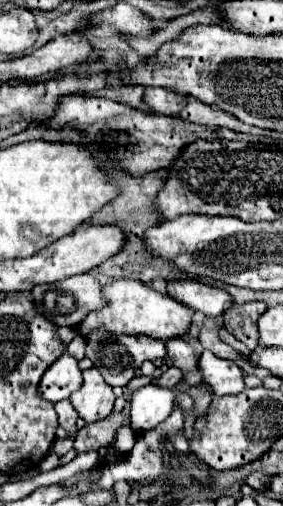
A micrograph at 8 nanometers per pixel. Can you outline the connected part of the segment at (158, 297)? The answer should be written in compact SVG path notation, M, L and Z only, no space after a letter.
M119 278L111 284L103 286L103 294L109 298L109 304L103 310L91 312L81 324L79 332L87 336L89 332L105 326L113 334L147 334L157 340L169 340L177 336L185 336L191 326L191 318L195 310L189 306L183 306L181 302L175 302L169 294L161 294L153 290L149 284L131 280L131 278Z

